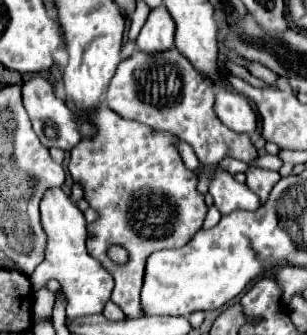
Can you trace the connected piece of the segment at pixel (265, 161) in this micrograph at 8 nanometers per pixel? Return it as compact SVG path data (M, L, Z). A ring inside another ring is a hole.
M267 154L267 156L261 156L261 158L257 160L257 166L267 168L267 170L279 170L279 168L283 166L283 160L281 160L279 156L271 156L271 154Z

